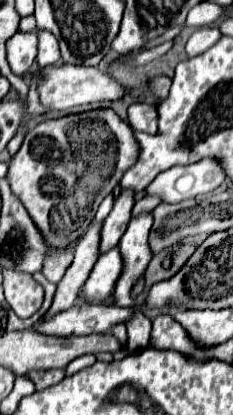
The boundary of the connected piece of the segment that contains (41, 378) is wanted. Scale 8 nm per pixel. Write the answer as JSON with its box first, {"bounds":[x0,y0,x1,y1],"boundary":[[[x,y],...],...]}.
{"bounds":[28,371,66,391],"boundary":[[[30,371],[28,375],[30,375],[30,381],[36,385],[36,391],[42,391],[50,385],[56,385],[66,377],[64,371]]]}

